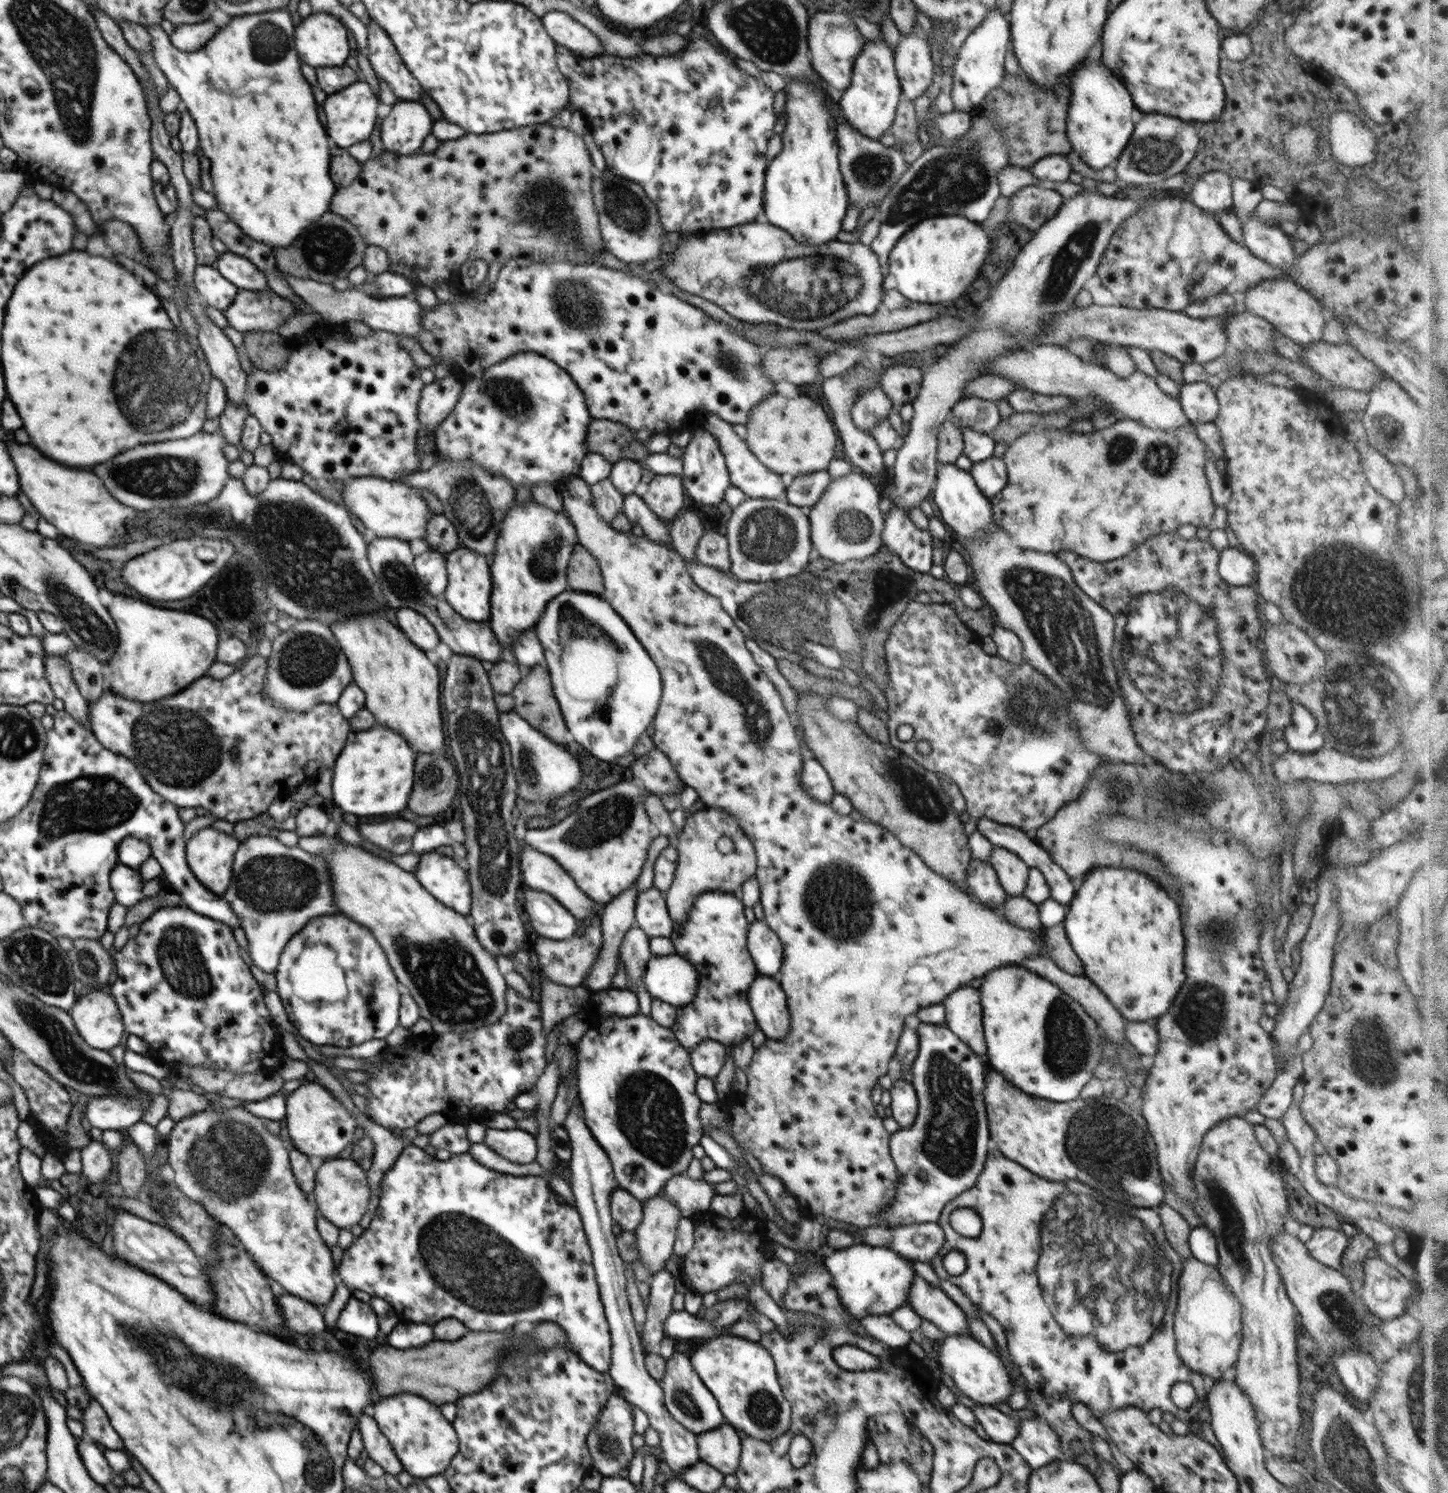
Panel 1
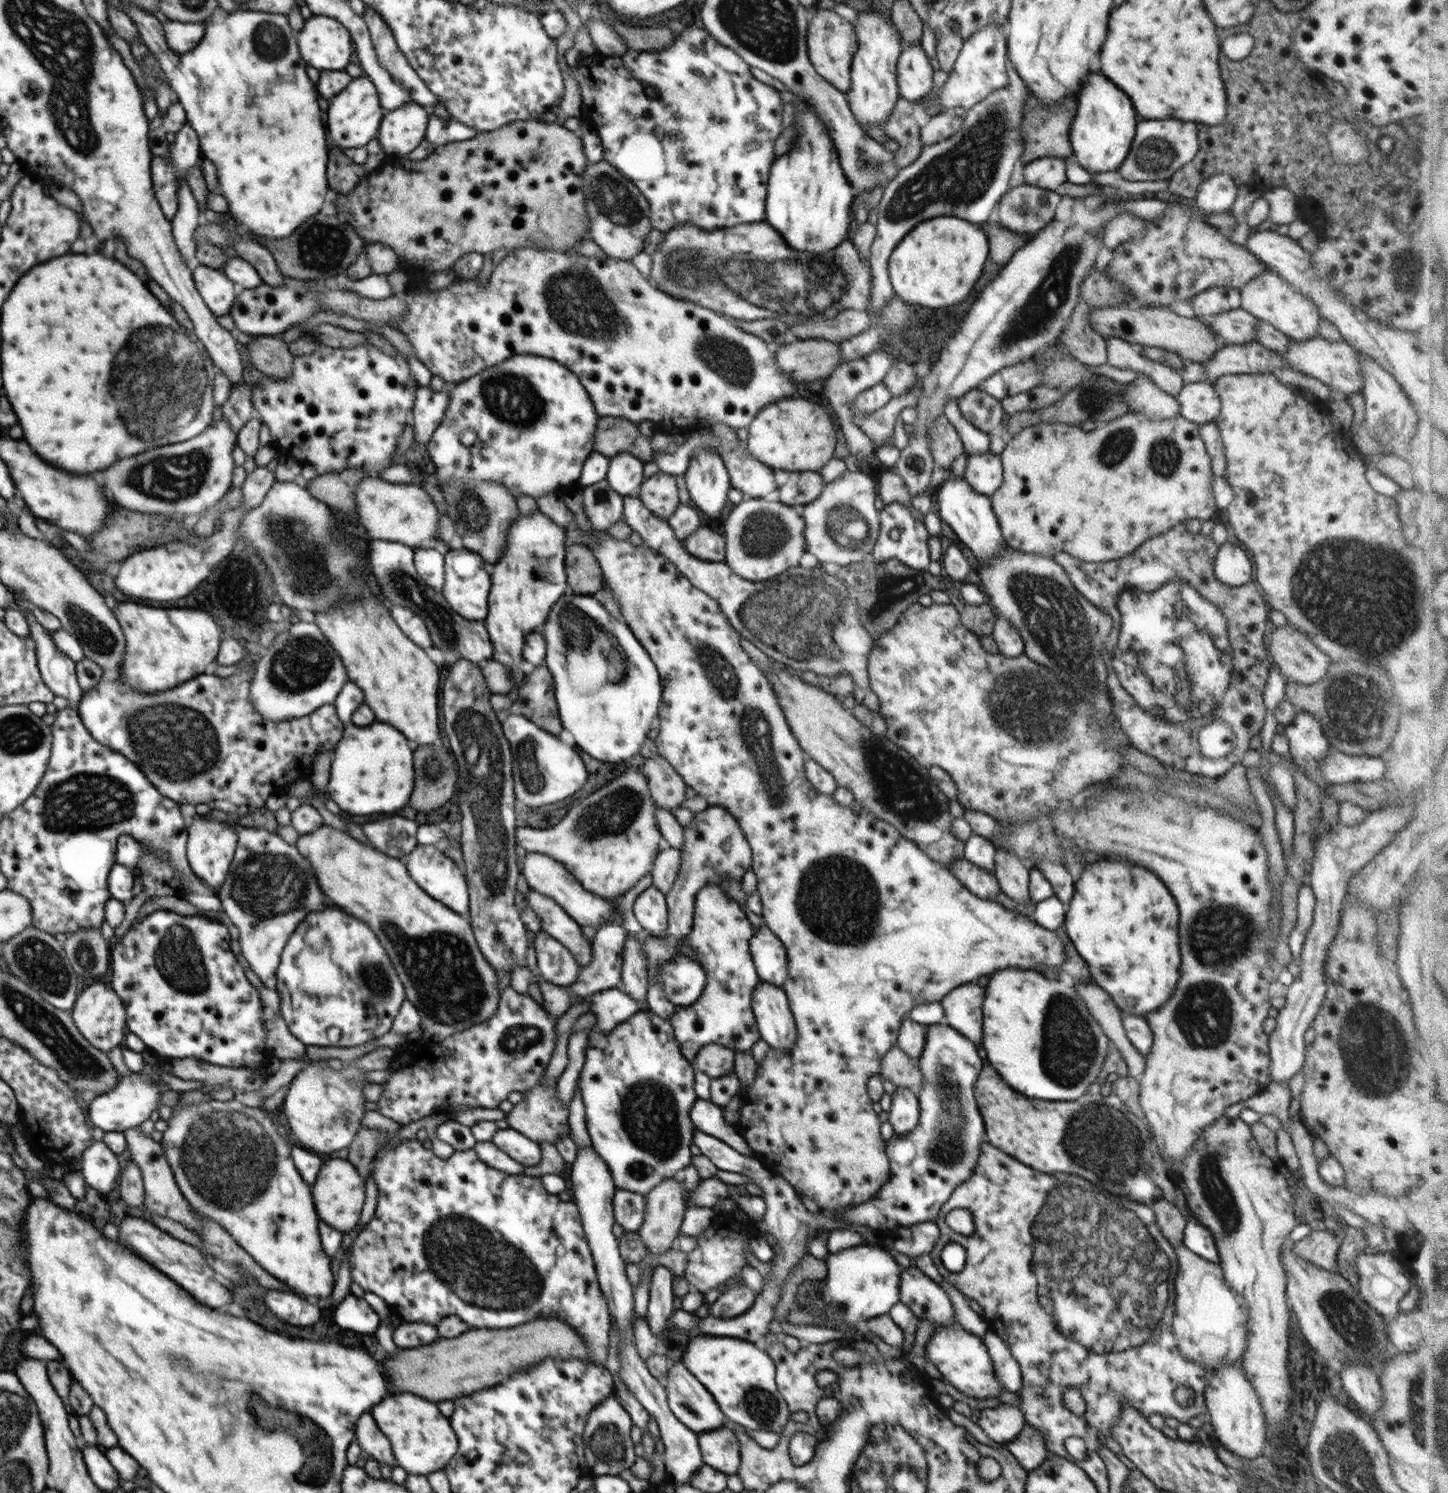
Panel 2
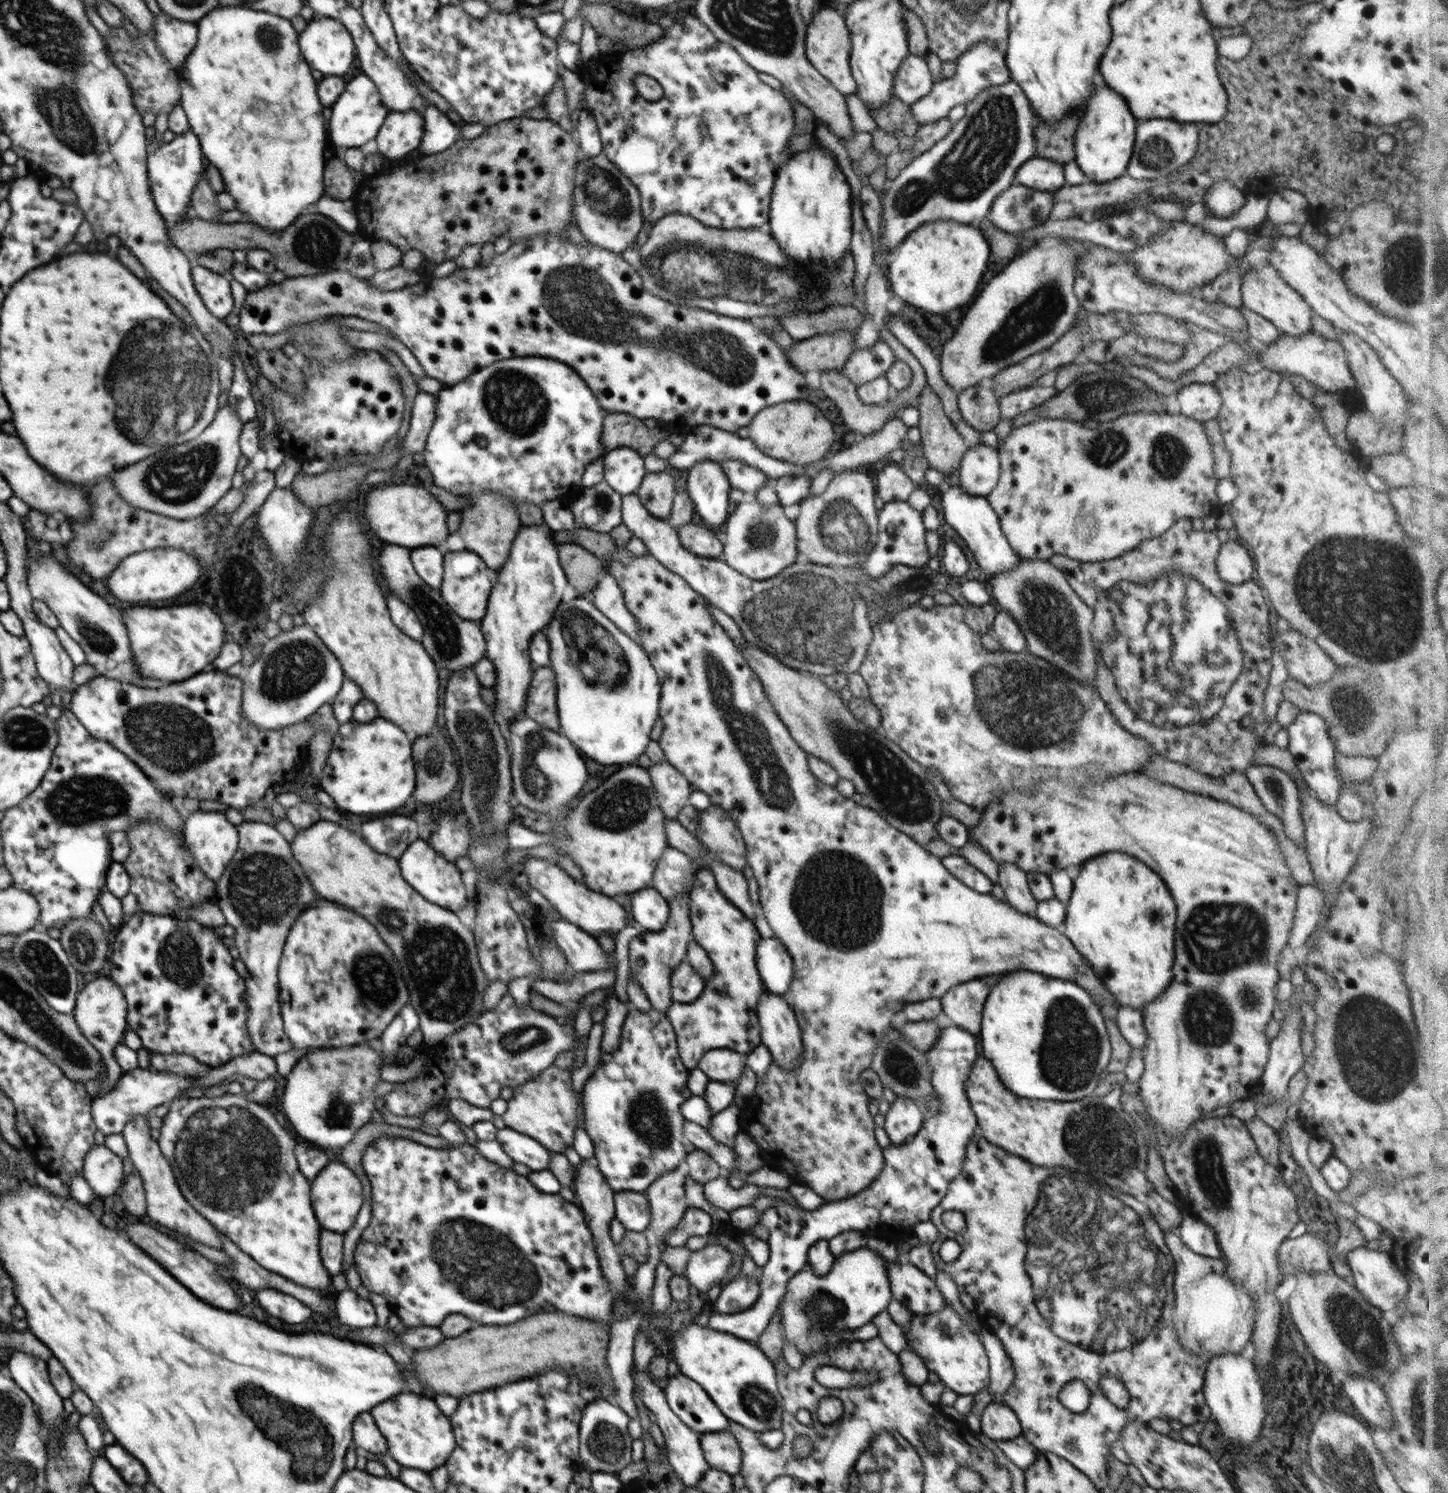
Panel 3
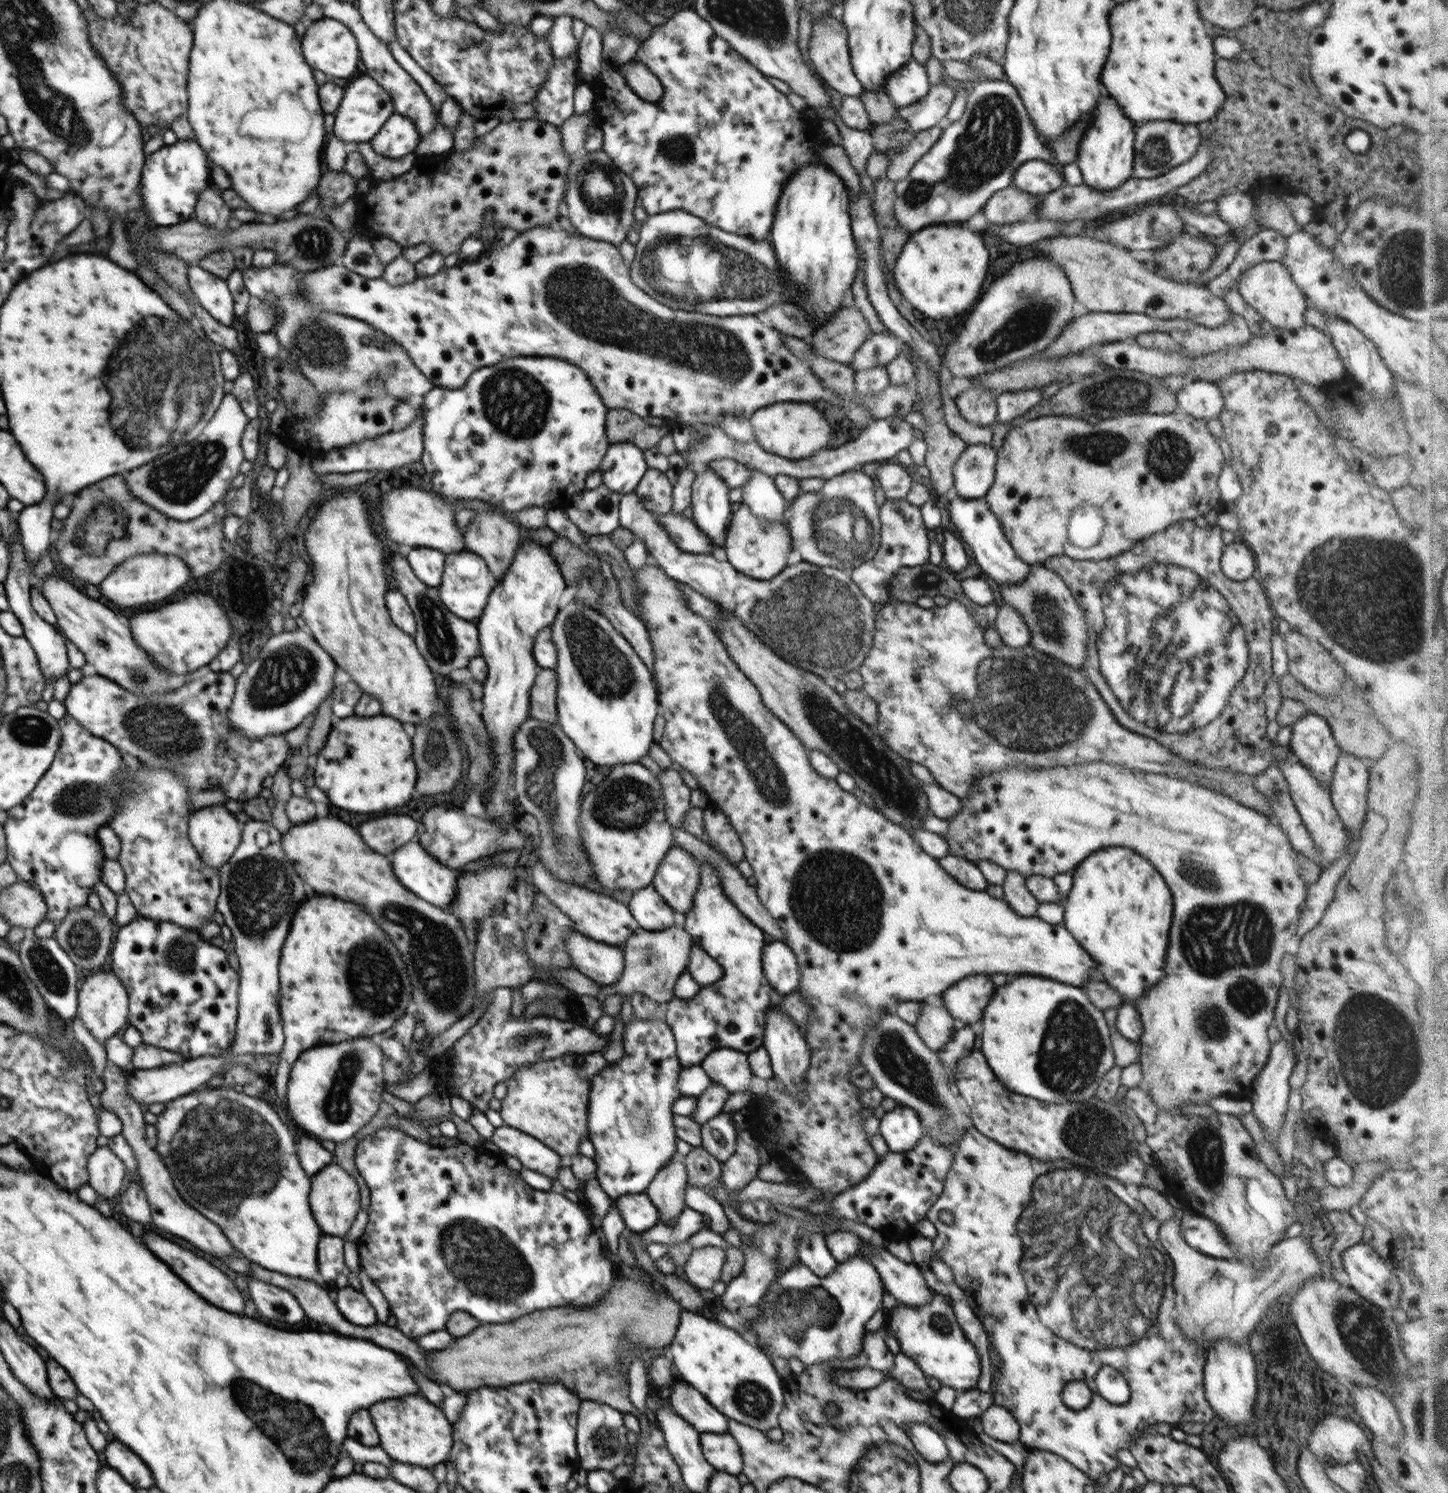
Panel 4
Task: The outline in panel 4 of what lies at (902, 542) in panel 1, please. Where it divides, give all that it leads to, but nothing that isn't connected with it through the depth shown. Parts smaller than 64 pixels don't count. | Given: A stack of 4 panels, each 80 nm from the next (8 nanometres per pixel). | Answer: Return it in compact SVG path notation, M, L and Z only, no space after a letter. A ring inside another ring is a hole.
M887 499L880 508L880 545L873 557L854 570L854 583L861 588L866 598L874 604L886 603L889 600L889 584L893 574L900 568L928 564L930 540L925 527L921 510L904 499Z

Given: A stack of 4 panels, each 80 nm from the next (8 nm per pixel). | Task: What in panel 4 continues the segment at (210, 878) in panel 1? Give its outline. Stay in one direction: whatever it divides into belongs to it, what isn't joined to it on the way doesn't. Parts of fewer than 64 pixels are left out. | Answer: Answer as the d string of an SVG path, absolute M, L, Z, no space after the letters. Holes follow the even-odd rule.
M222 804L194 810L188 820L188 837L204 864L220 869L235 853L243 824Z

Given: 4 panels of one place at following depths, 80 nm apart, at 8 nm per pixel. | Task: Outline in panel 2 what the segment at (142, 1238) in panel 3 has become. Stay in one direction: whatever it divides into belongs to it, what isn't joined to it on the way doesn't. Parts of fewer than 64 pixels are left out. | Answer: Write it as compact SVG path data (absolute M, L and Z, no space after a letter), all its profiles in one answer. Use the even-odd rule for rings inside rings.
M125 1217L120 1224L117 1226L118 1232L118 1243L124 1244L128 1250L131 1250L134 1254L138 1254L140 1258L143 1258L146 1262L150 1262L152 1266L156 1267L156 1270L159 1270L162 1274L168 1275L168 1278L171 1278L184 1286L184 1290L188 1290L200 1304L204 1306L210 1306L210 1308L218 1308L218 1306L224 1306L232 1300L232 1294L228 1294L230 1290L226 1286L222 1285L220 1282L214 1279L215 1270L208 1266L206 1259L203 1257L203 1254L190 1244L182 1242L182 1240L177 1240L173 1238L168 1232L160 1230L155 1224L142 1217Z

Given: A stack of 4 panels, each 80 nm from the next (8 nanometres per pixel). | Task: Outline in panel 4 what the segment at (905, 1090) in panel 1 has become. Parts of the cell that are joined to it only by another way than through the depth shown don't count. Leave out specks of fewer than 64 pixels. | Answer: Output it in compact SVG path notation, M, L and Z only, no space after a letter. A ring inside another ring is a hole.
M897 1104L893 1110L885 1112L879 1131L890 1151L905 1153L921 1140L923 1127L914 1109Z

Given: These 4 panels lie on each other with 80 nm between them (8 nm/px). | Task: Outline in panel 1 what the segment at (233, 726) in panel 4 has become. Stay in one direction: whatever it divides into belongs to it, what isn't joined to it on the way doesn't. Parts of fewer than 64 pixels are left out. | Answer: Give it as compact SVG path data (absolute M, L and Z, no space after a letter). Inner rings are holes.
M303 619L294 627L284 626L282 633L272 640L271 655L267 658L267 679L262 687L262 694L266 700L272 702L272 706L282 710L294 710L294 712L308 712L315 704L338 703L344 688L353 684L353 674L350 663L337 642L332 629L326 623Z

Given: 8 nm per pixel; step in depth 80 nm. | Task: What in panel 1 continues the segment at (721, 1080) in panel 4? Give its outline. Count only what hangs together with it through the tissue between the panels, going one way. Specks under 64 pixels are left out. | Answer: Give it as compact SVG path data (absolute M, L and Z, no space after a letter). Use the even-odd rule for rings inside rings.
M713 1040L699 1042L690 1052L691 1065L699 1077L706 1076L714 1080L721 1071L726 1053L727 1050L721 1042Z

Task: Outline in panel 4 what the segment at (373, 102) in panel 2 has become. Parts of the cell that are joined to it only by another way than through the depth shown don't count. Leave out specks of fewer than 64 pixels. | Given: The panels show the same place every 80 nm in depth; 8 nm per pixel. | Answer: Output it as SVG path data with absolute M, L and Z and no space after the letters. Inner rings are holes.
M371 76L355 77L344 87L342 100L334 112L333 133L351 146L358 142L369 142L394 112L388 93Z

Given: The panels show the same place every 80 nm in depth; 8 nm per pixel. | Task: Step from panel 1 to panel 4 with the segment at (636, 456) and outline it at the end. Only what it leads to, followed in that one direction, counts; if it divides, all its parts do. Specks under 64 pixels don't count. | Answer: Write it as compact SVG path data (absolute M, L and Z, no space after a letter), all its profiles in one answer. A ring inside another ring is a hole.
M609 409L605 425L609 444L631 442L643 451L657 445L668 435L666 428L656 428L626 409Z

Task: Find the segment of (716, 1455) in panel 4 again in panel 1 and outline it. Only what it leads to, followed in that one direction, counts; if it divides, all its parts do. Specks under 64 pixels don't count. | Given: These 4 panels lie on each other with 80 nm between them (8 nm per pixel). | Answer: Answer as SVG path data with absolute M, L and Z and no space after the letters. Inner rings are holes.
M722 1423L714 1430L697 1435L699 1460L722 1474L735 1474L741 1457L741 1439L735 1428Z

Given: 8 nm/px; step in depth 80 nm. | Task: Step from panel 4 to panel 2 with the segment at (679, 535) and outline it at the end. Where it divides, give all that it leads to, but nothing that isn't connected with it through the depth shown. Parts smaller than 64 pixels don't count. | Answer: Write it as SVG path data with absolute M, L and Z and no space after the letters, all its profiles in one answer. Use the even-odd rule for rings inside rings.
M701 526L684 542L686 550L696 558L708 562L725 562L725 538L723 535Z

